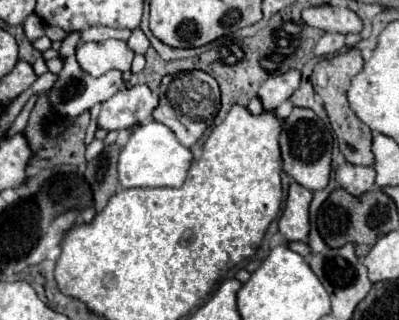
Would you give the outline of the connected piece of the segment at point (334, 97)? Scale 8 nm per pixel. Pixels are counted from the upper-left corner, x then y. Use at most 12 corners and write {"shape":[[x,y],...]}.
{"shape":[[354,47],[322,59],[314,91],[322,97],[340,153],[372,167],[372,131],[350,109],[346,91],[364,61]]}

